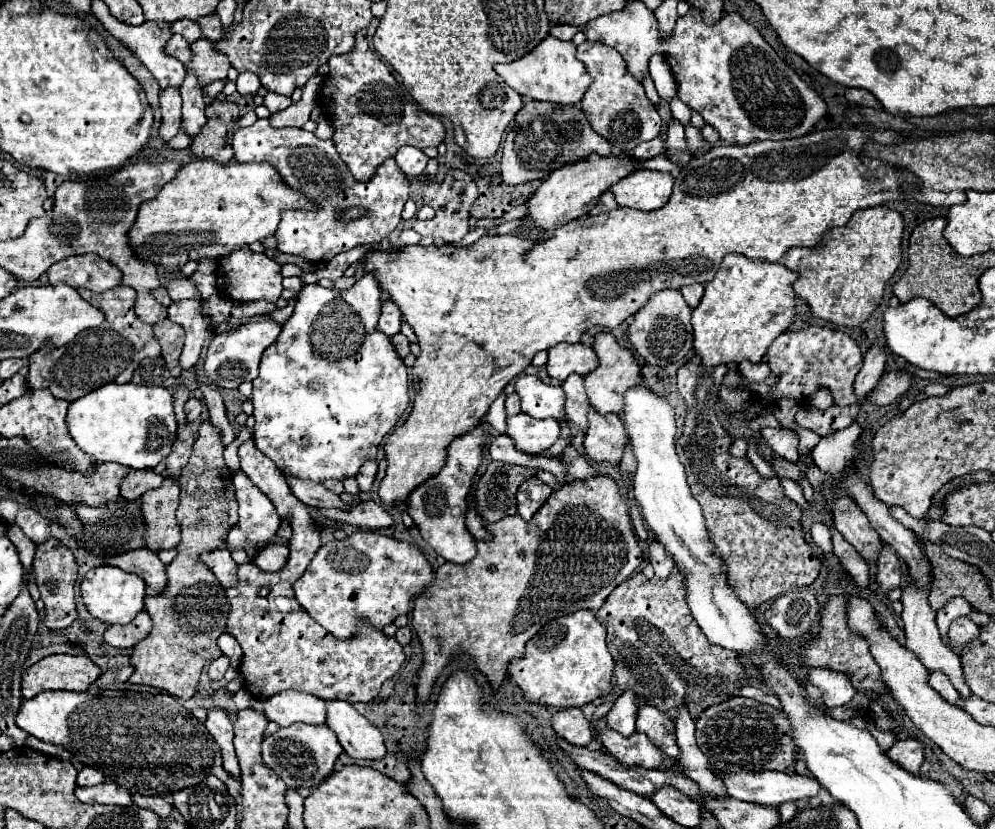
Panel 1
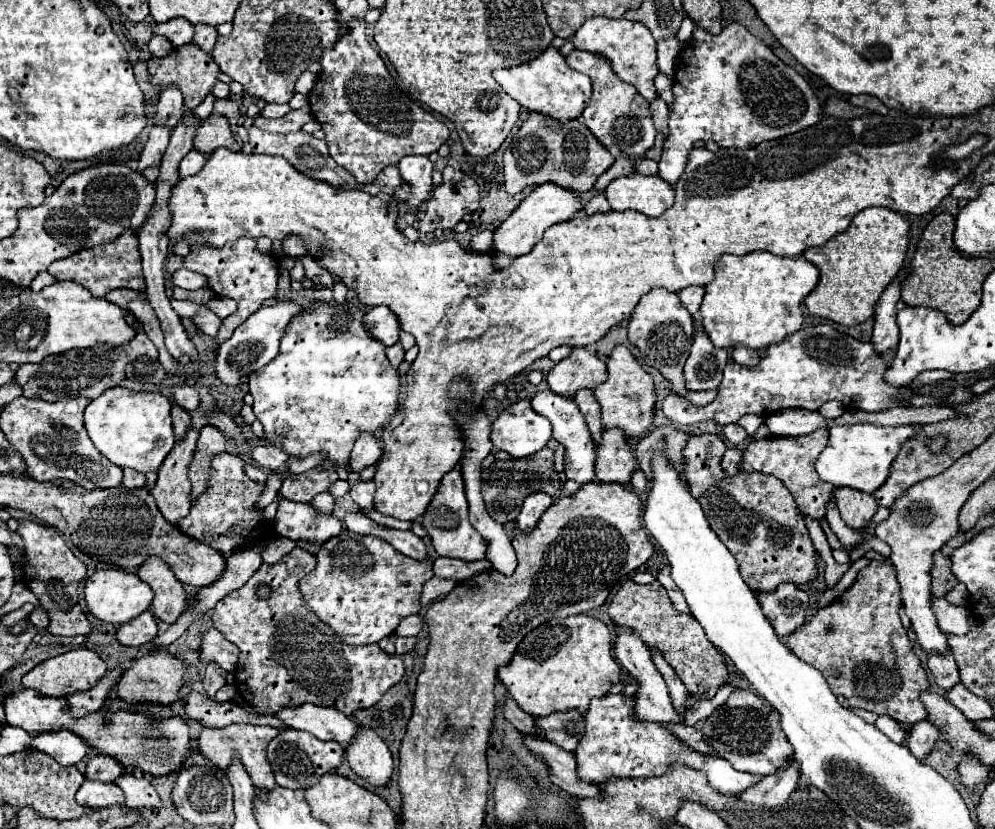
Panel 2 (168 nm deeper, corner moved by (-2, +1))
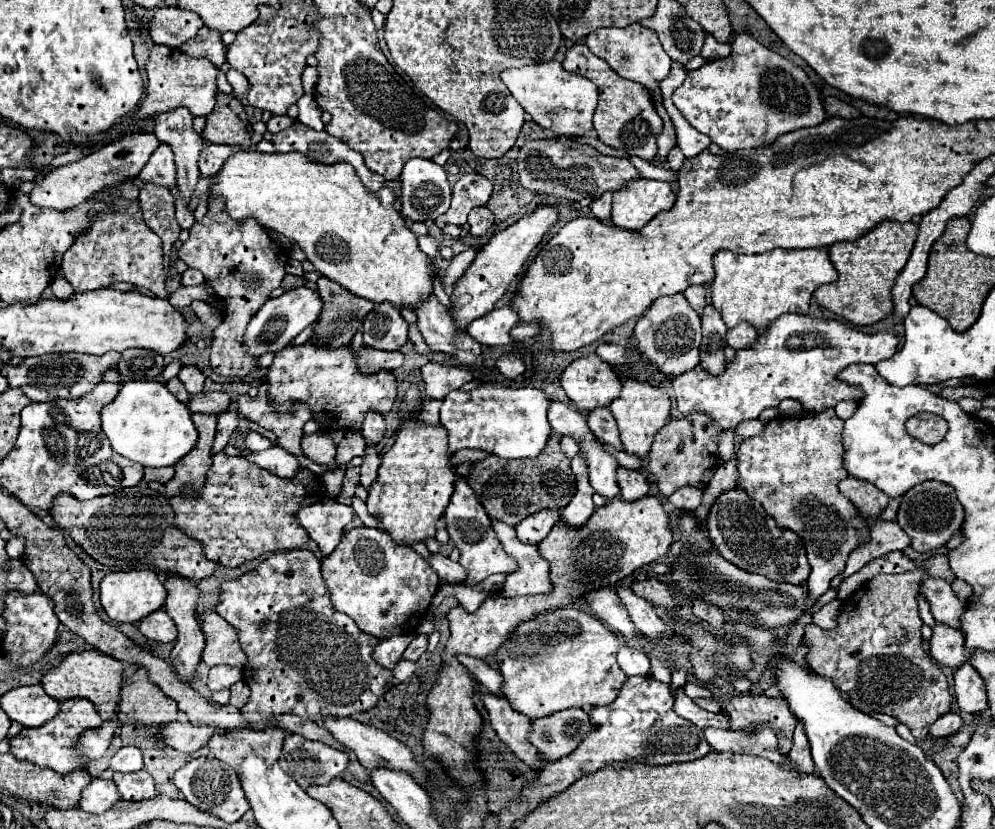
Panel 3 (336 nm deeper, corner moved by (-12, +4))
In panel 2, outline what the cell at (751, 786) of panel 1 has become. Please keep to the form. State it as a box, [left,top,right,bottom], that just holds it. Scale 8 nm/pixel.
[575,692,757,794]

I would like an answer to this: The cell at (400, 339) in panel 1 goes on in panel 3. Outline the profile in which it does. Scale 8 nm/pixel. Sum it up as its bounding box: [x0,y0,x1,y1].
[359,349,403,373]

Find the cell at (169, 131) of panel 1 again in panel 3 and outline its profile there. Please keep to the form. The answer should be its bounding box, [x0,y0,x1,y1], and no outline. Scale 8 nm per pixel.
[139,143,175,189]

